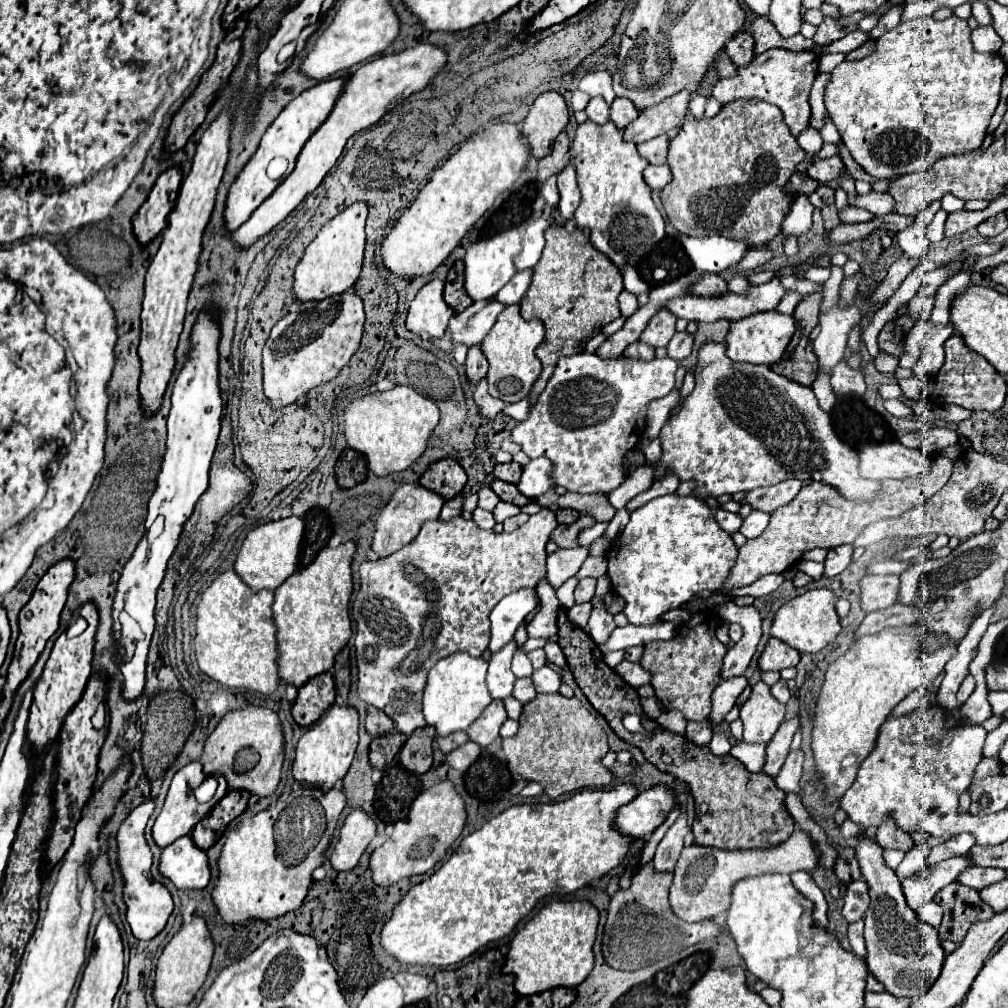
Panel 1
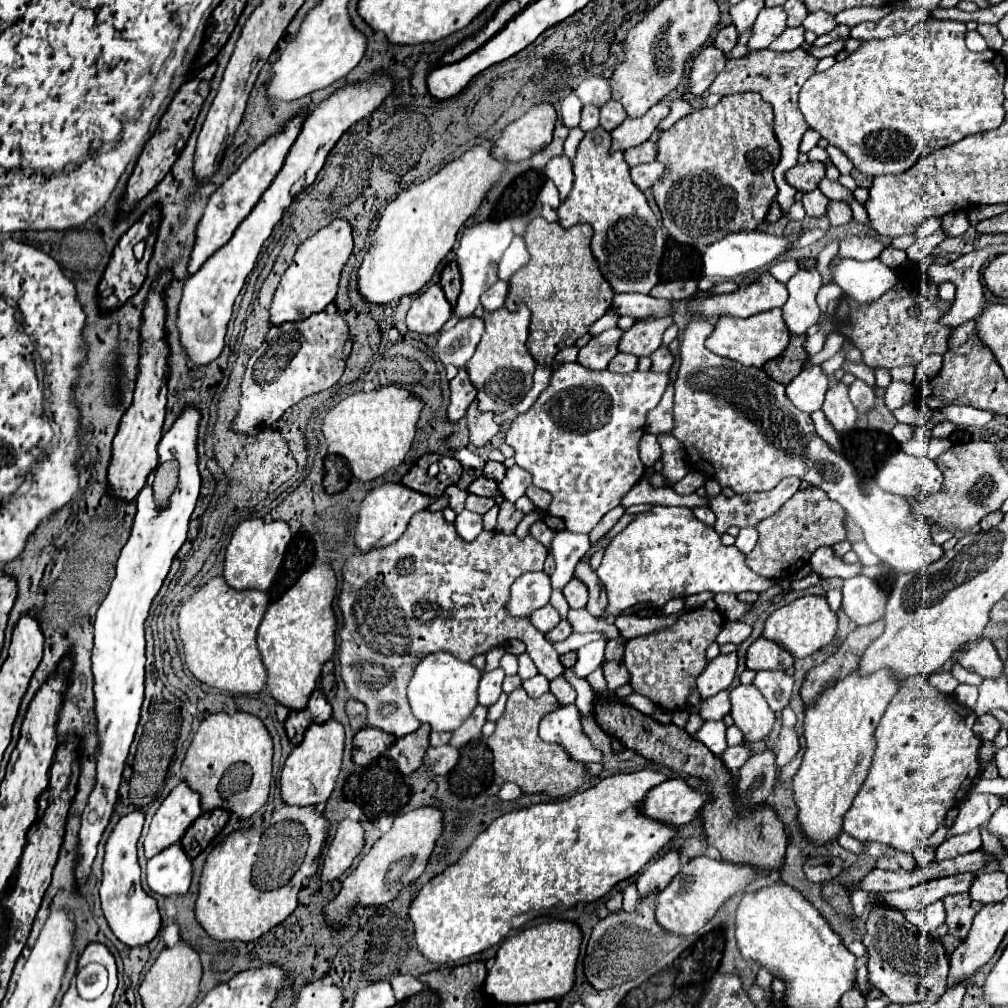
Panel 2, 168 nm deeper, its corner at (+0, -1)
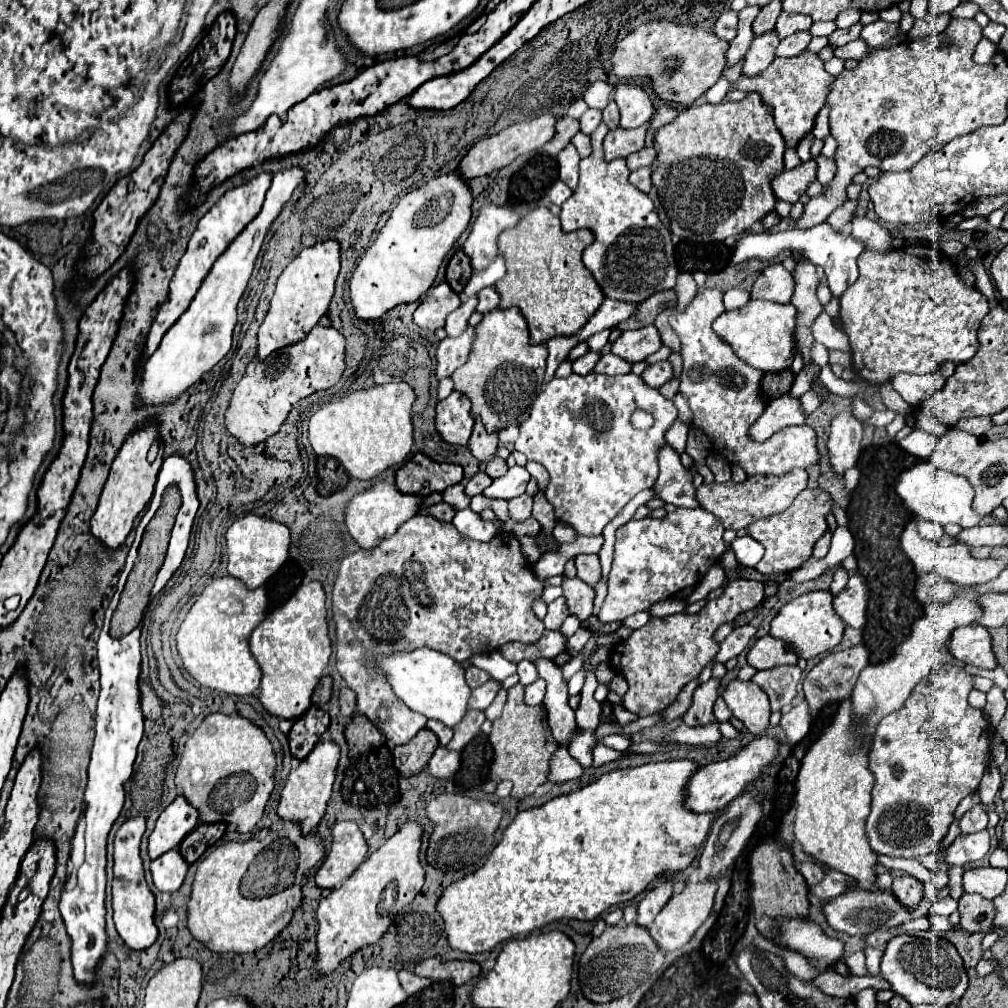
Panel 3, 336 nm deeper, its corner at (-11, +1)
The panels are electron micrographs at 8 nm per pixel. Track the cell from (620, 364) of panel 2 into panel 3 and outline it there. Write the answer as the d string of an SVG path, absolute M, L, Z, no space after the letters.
M606 352L602 358L600 358L600 364L596 364L594 372L600 372L600 374L628 374L632 370L632 364L612 352Z

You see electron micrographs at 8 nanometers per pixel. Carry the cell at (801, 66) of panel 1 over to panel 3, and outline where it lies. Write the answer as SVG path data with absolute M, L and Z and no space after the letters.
M804 50L802 54L798 54L794 58L774 58L774 62L762 74L756 74L756 76L742 74L736 82L730 82L726 76L722 76L704 96L710 104L718 104L724 100L728 90L758 92L764 98L764 102L772 106L776 128L784 136L786 146L796 148L800 144L800 140L812 132L814 120L824 106L824 96L826 96L828 84L832 80L834 80L834 76L830 76L824 70L824 62L820 60L820 56L816 52Z

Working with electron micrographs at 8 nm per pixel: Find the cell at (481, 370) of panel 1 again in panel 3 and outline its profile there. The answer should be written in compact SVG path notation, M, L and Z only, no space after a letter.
M452 392L436 406L436 428L450 444L466 444L472 432L472 404L468 396Z

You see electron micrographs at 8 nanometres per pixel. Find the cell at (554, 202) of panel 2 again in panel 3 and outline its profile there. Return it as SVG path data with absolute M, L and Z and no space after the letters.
M558 180L558 182L556 182L552 188L550 188L550 192L548 192L548 194L550 194L550 202L560 206L564 200L568 200L568 198L570 198L572 190L570 190L570 188L568 188L564 182L560 182L560 180Z

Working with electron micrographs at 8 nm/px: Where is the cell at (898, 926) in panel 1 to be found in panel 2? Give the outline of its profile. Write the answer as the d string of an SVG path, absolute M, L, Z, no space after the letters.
M873 906L871 910L873 912L867 918L867 934L863 936L869 956L869 982L891 1002L901 1006L915 1002L927 1006L935 1004L947 992L949 960L943 944L907 922L899 910L887 910L885 906Z

